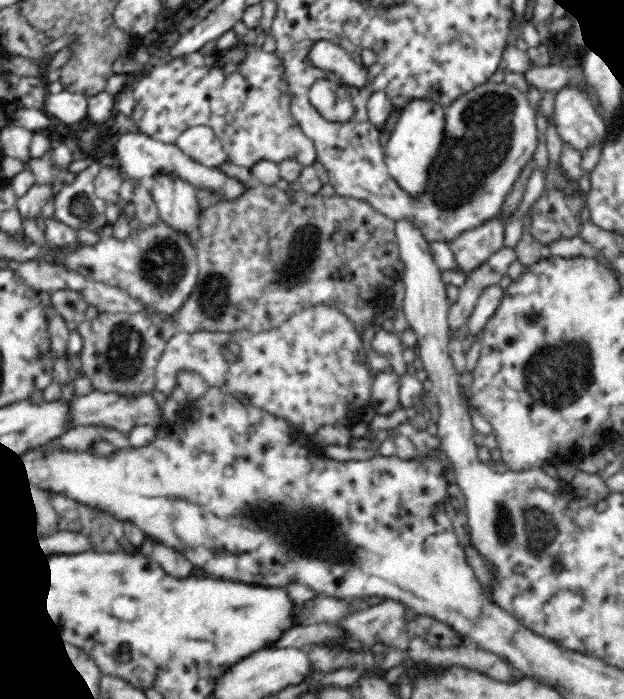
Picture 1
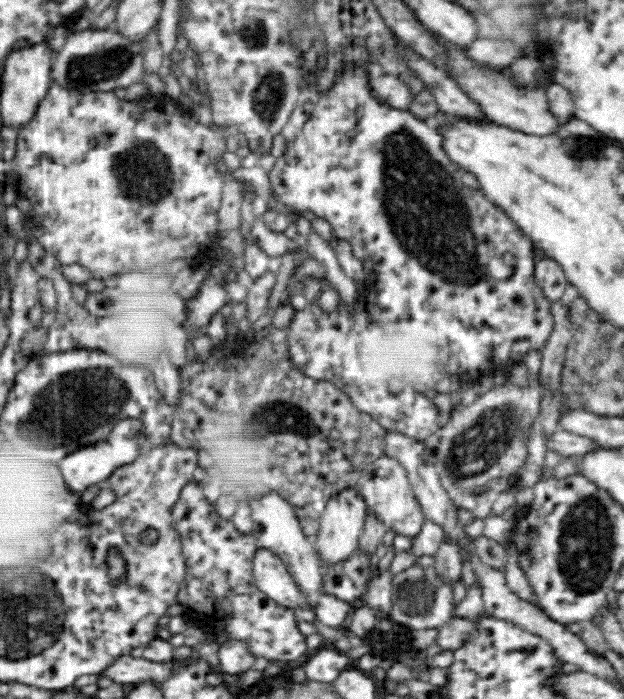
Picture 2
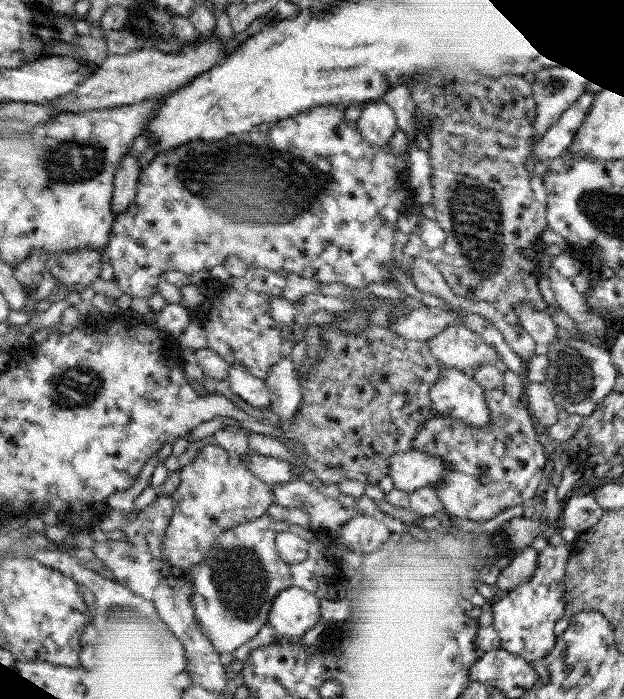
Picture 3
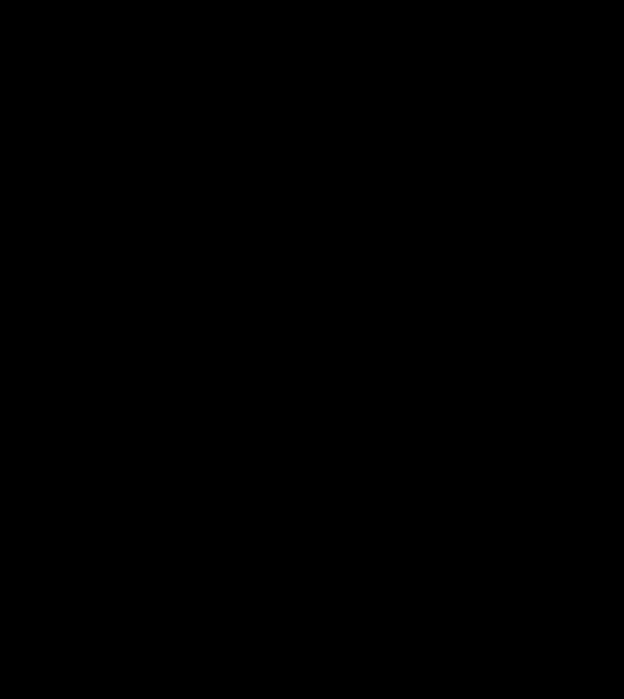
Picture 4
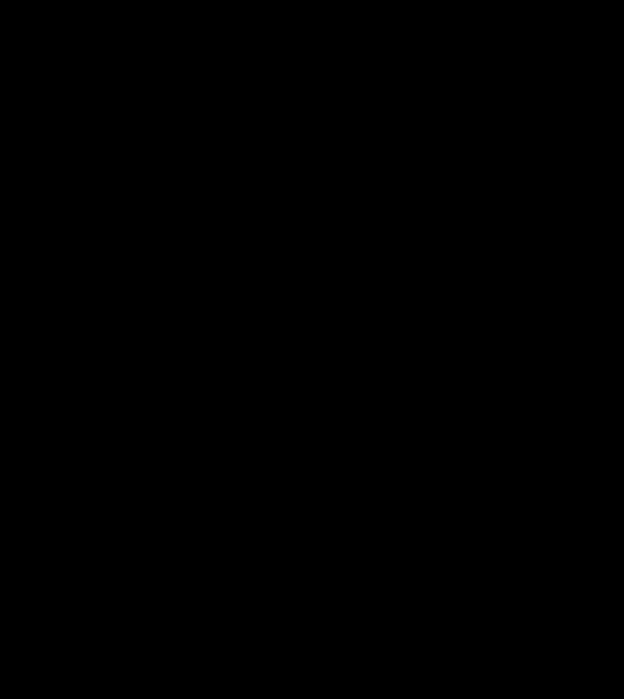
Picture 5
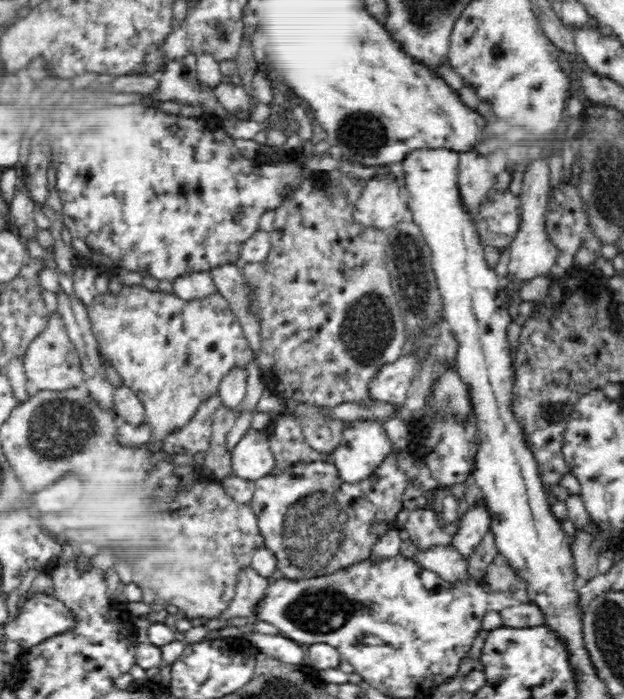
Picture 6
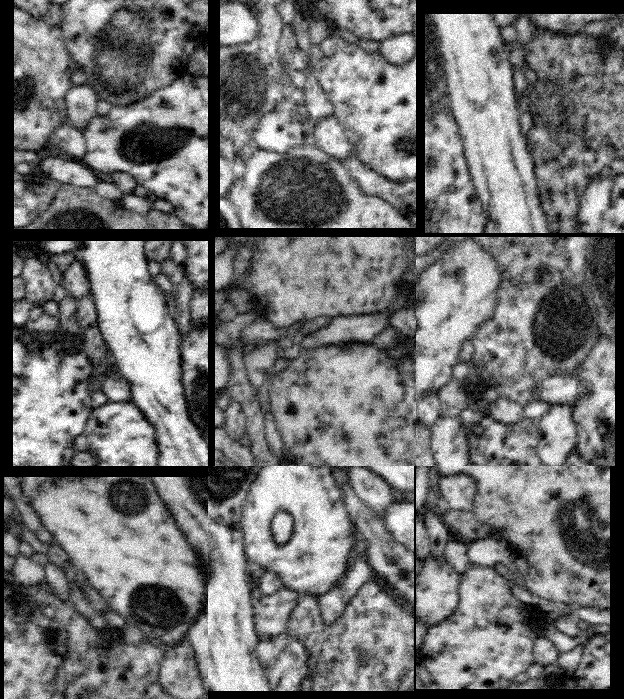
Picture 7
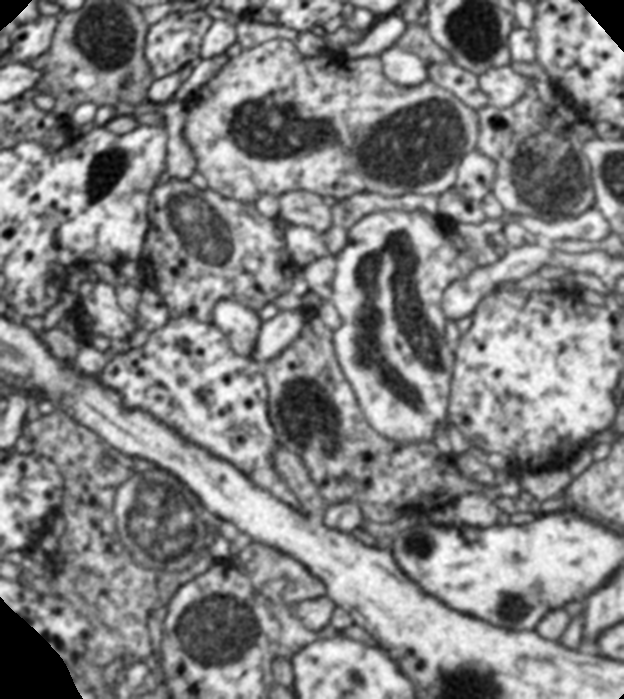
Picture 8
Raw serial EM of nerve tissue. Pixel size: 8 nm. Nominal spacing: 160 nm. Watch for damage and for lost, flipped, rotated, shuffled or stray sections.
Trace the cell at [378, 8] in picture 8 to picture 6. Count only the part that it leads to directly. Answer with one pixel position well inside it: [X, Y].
[42, 617]

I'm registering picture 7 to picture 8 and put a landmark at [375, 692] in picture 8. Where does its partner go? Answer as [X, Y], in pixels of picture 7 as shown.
[279, 507]

